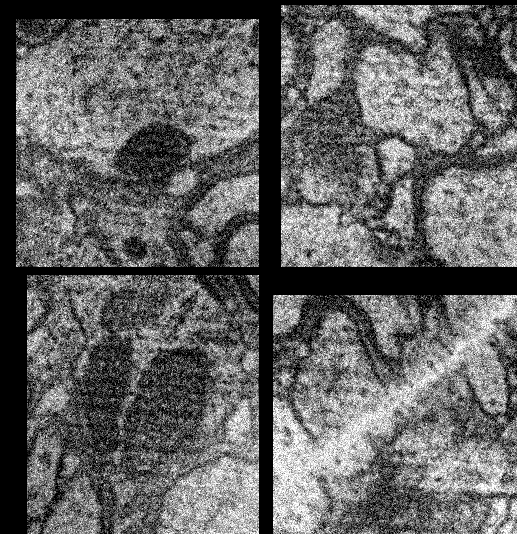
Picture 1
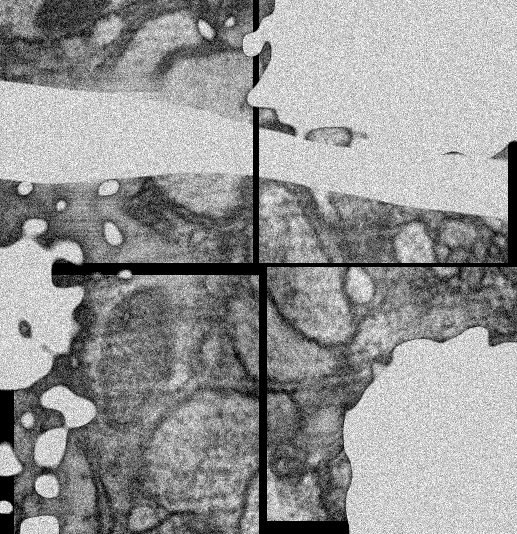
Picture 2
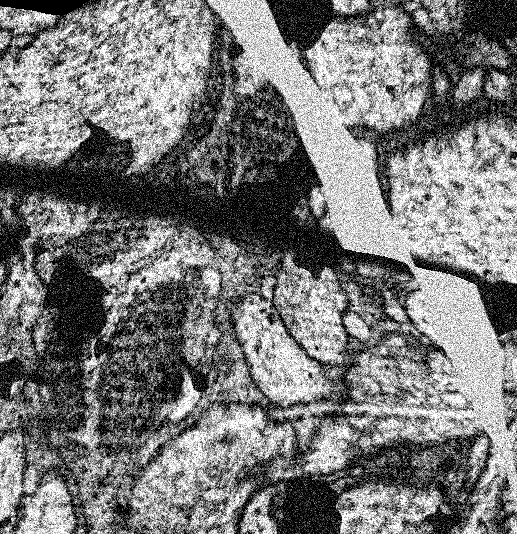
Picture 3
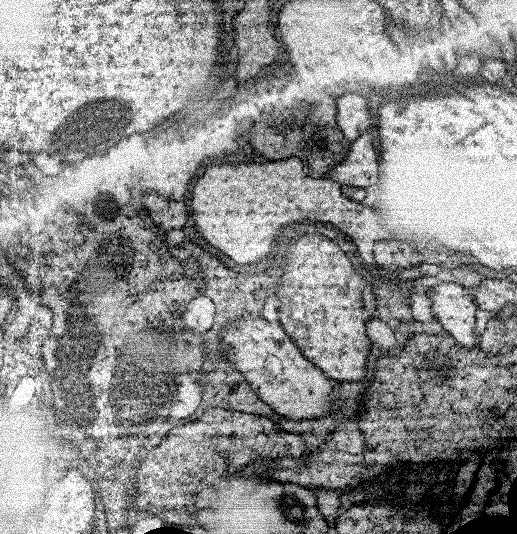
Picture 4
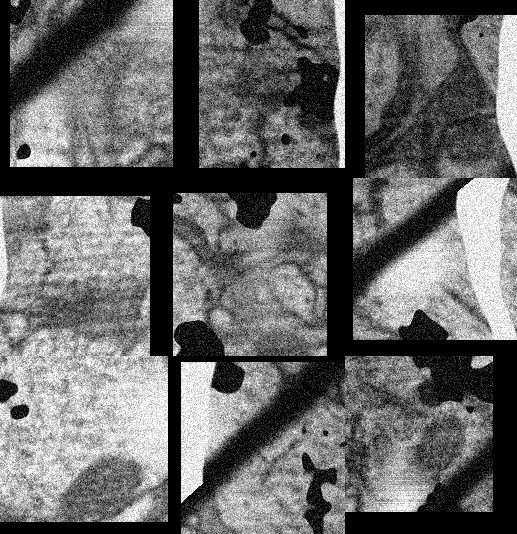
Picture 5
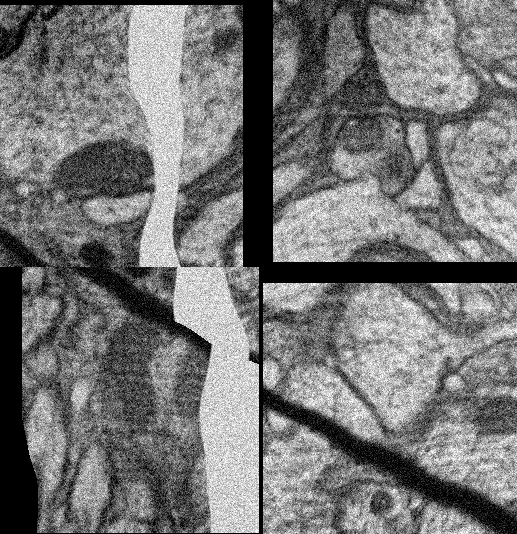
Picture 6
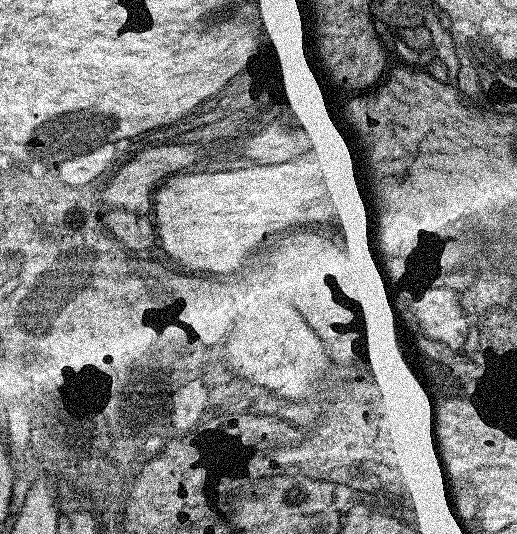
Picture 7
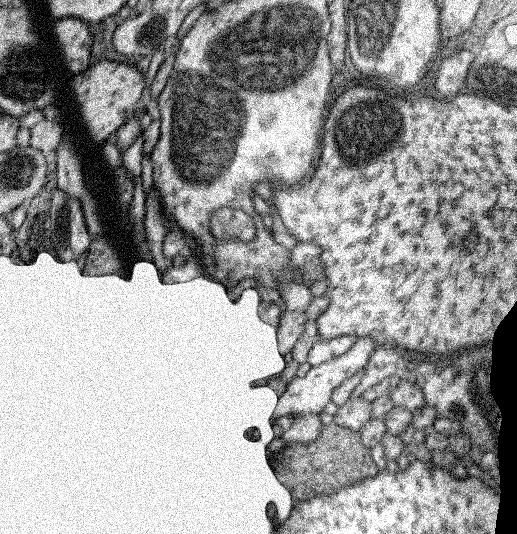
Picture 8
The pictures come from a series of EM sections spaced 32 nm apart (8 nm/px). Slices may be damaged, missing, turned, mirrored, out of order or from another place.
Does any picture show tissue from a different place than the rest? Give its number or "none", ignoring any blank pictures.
8

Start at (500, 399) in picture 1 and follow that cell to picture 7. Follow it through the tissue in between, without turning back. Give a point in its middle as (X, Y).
(438, 315)

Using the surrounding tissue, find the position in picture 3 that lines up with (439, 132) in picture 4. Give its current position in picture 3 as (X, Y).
(440, 180)

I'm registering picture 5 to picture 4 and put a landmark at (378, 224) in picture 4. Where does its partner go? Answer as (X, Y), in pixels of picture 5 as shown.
(221, 214)

